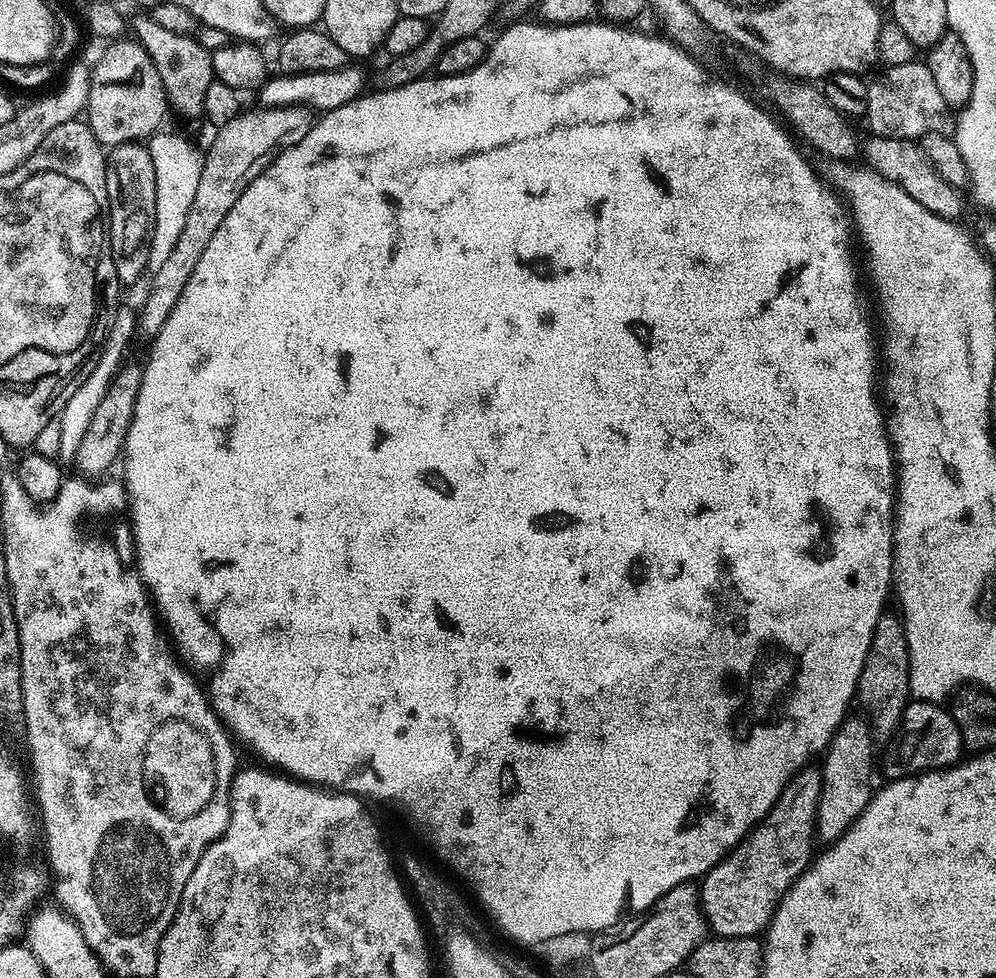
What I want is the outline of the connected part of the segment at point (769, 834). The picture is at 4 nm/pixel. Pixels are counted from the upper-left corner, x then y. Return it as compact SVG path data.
M803 768L782 790L778 802L760 823L745 836L733 852L718 862L699 881L700 908L707 927L717 937L755 936L767 929L768 923L793 882L808 868L813 859L812 844L816 832L816 811L822 790L821 769Z

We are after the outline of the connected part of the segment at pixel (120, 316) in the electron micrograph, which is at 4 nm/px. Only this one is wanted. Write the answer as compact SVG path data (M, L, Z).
M119 305L116 309L114 319L112 319L110 330L100 351L97 366L91 371L89 378L86 378L82 385L71 395L70 401L66 402L63 410L60 412L56 427L58 426L58 454L57 457L63 463L71 463L75 461L78 447L86 435L86 430L90 426L90 421L94 418L94 413L98 410L98 405L102 402L103 395L109 389L109 384L113 380L114 374L123 364L125 356L124 351L127 350L134 334L138 330L138 314L137 311L126 306Z

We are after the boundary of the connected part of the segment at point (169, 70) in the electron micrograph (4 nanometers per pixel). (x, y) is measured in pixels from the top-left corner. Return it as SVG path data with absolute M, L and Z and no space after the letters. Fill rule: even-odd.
M151 15L140 17L140 36L138 42L150 54L158 74L162 78L162 86L168 92L168 103L171 111L181 112L184 116L203 117L206 90L210 90L213 82L212 52L204 49L195 35L179 36L166 30Z

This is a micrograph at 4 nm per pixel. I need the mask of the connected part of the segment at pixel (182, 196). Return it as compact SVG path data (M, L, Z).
M161 130L149 136L146 147L150 162L154 162L154 182L156 183L156 213L154 214L154 238L150 242L149 269L166 266L166 258L178 246L182 229L186 227L186 217L190 215L190 205L194 193L198 191L198 178L202 178L204 157L201 149L196 149L184 136L175 136L169 130Z

